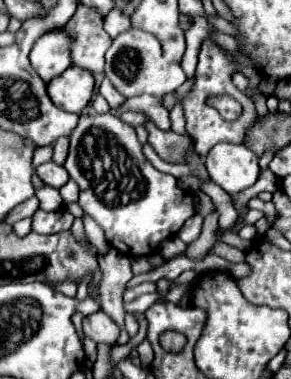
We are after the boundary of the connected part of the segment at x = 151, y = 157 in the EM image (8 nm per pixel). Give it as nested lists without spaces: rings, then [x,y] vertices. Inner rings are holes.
[[[145,143],[143,145],[143,153],[156,169],[163,173],[171,174],[177,179],[183,176],[190,176],[193,174],[190,167],[186,164],[168,163],[161,159],[154,151],[152,146],[148,143]]]

